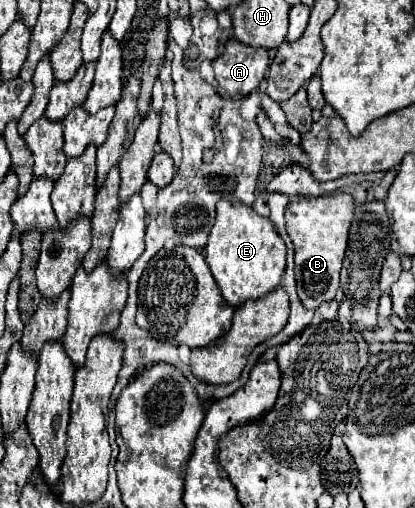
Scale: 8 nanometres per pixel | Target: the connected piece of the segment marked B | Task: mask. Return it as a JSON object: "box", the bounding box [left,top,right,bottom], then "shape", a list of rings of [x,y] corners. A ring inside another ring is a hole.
{"box":[285,192,355,308],"shape":[[[335,192],[329,196],[293,196],[285,210],[287,220],[287,234],[295,246],[295,278],[297,278],[297,292],[301,302],[309,308],[319,308],[323,302],[329,302],[335,298],[335,292],[339,288],[339,270],[343,264],[343,256],[347,250],[347,238],[349,228],[355,214],[355,200],[351,194]]]}

